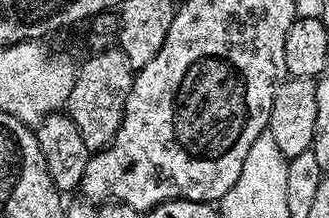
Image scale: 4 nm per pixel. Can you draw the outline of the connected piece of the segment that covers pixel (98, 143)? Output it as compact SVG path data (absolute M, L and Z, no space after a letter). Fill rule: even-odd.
M119 48L99 50L88 56L90 58L82 66L78 65L73 75L67 113L71 120L75 120L75 128L79 128L83 144L87 144L90 152L96 152L104 150L112 142L115 132L119 132L135 71L131 60L127 60Z

